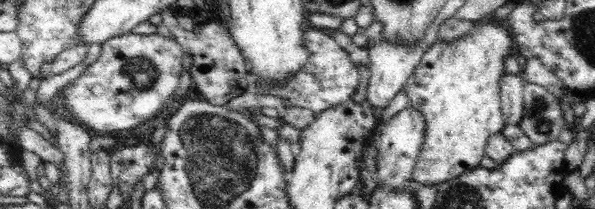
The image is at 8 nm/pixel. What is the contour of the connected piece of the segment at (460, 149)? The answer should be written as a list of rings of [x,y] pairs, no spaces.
[[[493,16],[478,20],[470,33],[458,39],[453,39],[451,42],[437,41],[427,48],[403,88],[408,97],[408,105],[420,110],[426,120],[426,135],[411,173],[411,181],[436,186],[480,166],[489,137],[502,131],[506,125],[500,107],[498,81],[505,73],[504,59],[511,55],[514,56],[514,38],[506,22],[497,21]]]

